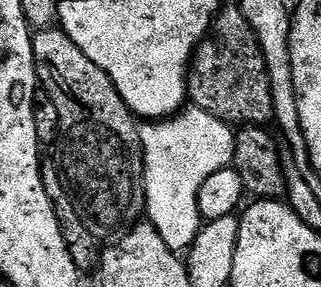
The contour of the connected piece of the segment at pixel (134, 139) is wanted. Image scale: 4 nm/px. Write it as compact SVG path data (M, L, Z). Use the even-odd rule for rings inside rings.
M60 27L38 29L33 33L33 58L37 68L37 80L44 96L55 103L59 111L61 136L61 157L59 168L67 186L67 192L73 198L73 206L85 221L85 226L98 238L116 238L130 230L146 216L145 211L145 152L141 146L141 130L138 118L127 107L119 95L115 83L71 39Z

